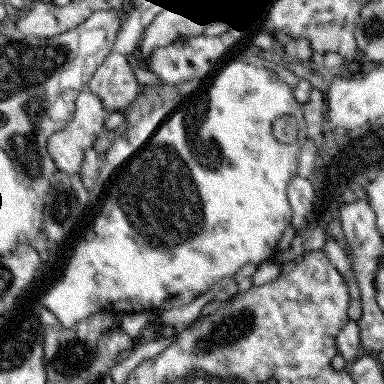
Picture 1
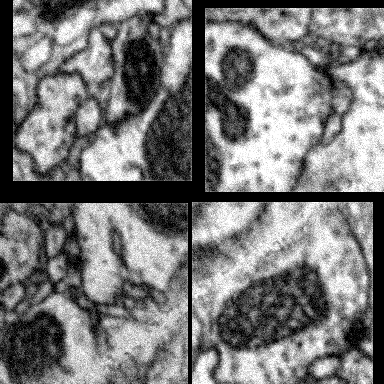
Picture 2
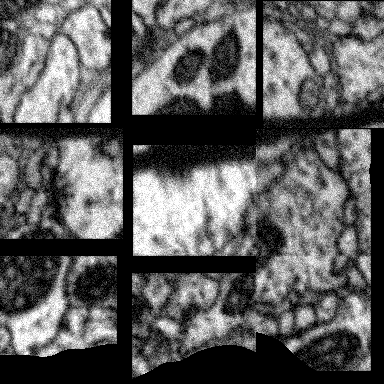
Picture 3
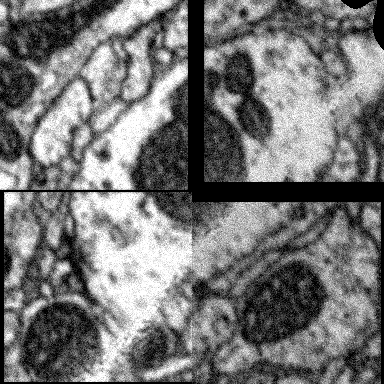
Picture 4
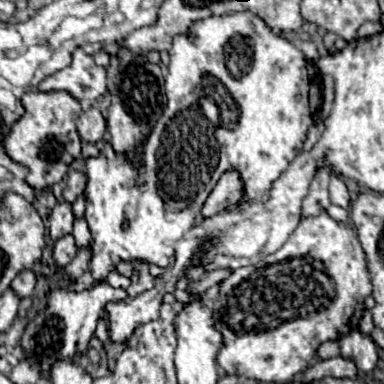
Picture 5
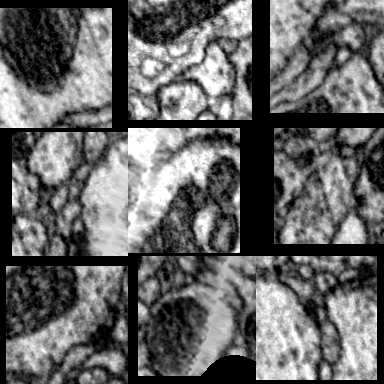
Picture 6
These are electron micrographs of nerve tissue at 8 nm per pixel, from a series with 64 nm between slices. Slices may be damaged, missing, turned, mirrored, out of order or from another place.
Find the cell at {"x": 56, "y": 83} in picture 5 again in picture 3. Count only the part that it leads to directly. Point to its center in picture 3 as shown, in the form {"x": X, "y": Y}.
{"x": 89, "y": 31}

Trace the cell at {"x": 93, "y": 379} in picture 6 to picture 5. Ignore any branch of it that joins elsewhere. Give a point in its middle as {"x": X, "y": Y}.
{"x": 330, "y": 368}

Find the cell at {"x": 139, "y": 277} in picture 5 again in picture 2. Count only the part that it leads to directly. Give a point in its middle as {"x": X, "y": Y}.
{"x": 150, "y": 311}

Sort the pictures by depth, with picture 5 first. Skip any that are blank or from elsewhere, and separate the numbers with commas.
5, 2, 6, 4, 3, 1

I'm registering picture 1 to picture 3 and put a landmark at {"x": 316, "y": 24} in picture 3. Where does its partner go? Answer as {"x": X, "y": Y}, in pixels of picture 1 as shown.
{"x": 303, "y": 60}

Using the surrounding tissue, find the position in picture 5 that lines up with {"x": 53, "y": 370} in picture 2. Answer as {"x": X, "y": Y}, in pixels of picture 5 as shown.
{"x": 62, "y": 358}

